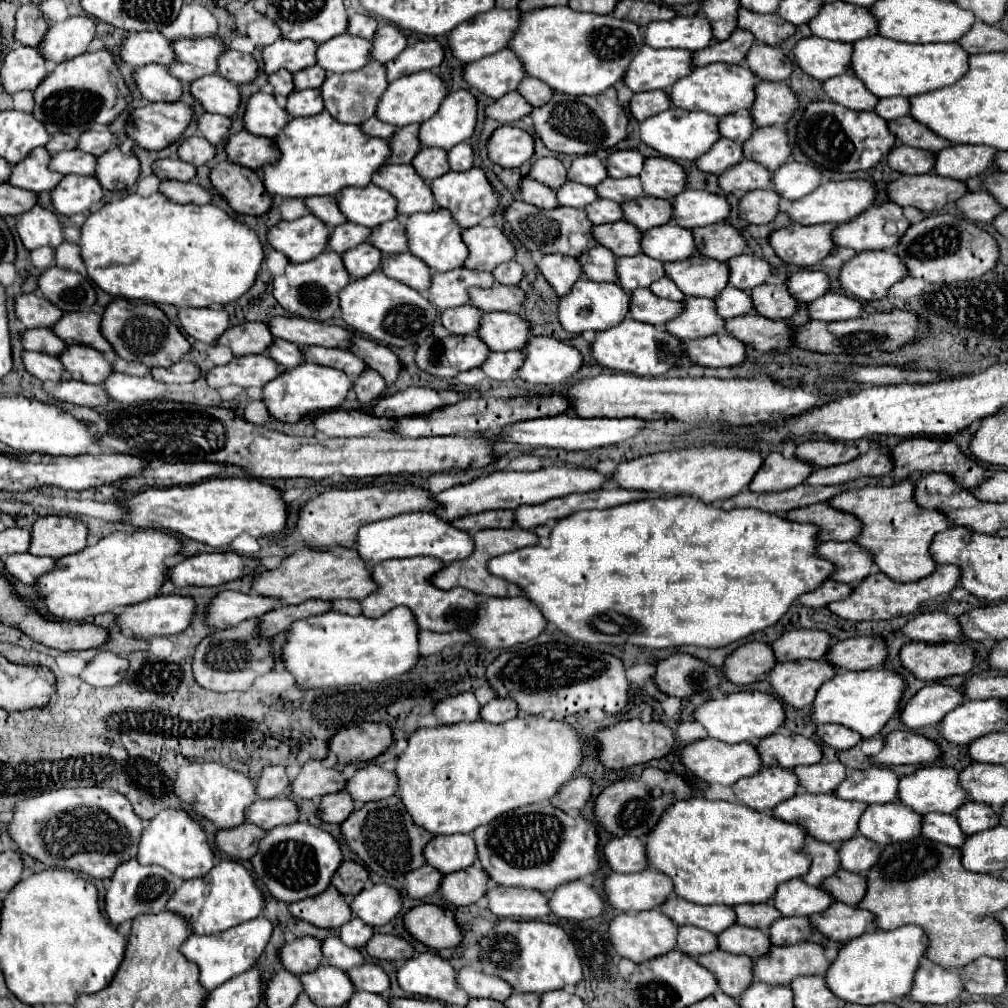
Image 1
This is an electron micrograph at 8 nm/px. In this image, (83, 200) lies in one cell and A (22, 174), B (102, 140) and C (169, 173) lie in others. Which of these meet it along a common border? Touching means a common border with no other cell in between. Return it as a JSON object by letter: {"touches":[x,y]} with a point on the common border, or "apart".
{"A":{"touches":[58,183]},"B":"apart","C":"apart"}

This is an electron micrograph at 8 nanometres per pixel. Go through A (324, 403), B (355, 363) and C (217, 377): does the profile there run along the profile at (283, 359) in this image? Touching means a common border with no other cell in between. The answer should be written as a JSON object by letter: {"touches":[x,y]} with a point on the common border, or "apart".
{"A":{"touches":[297,366]},"B":{"touches":[302,353]},"C":{"touches":[275,361]}}

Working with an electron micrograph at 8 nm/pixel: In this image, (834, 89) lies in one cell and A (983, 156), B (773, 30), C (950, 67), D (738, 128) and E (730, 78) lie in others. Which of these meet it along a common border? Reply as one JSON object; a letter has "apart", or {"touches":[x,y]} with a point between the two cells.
{"A":"apart","B":"apart","C":{"touches":[864,84]},"D":"apart","E":"apart"}

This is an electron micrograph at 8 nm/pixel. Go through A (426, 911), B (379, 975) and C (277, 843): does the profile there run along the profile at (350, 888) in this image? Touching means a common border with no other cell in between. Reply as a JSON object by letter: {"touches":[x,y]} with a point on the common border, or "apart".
{"A":"apart","B":"apart","C":{"touches":[335,872]}}

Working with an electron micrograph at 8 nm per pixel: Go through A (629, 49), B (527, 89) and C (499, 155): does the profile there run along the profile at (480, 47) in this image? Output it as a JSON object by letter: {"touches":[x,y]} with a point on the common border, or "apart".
{"A":{"touches":[516,31]},"B":"apart","C":"apart"}

